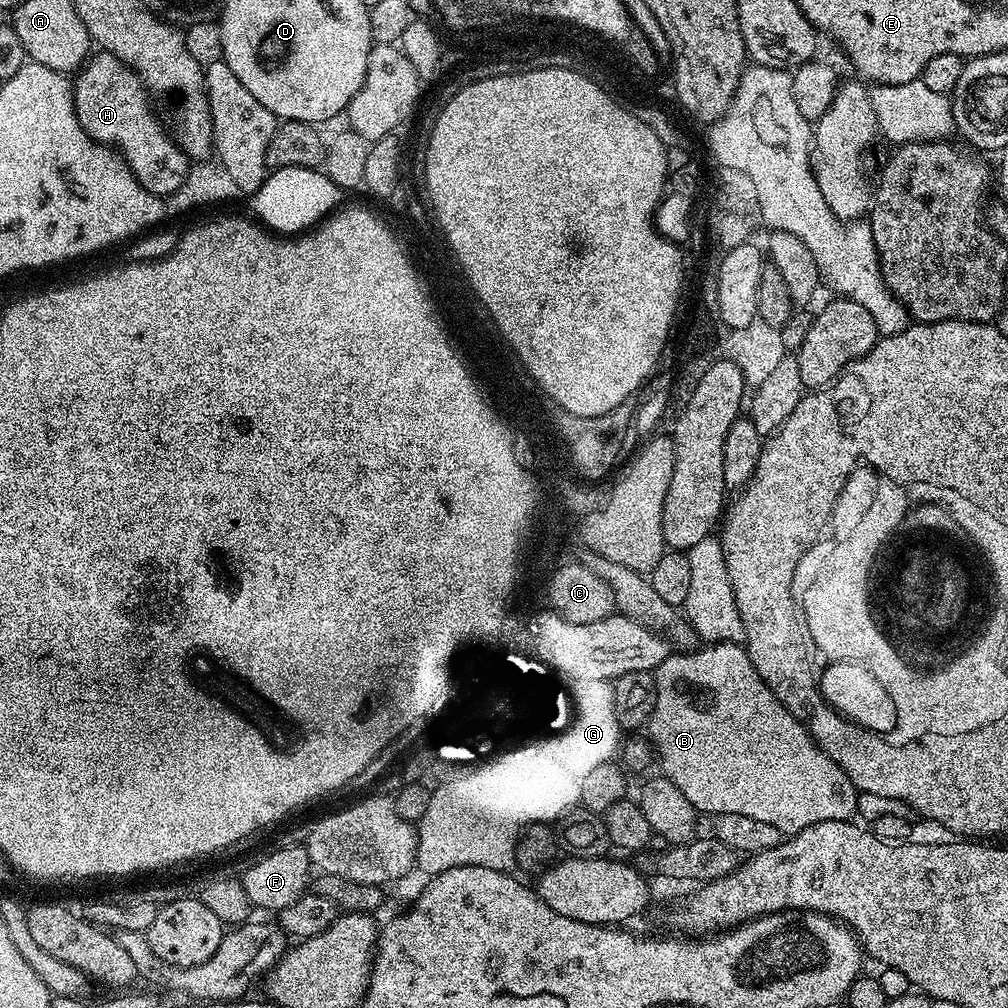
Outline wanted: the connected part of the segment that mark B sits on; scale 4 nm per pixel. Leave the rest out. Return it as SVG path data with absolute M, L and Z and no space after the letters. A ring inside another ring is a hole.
M705 643L695 650L680 650L675 654L669 654L665 660L668 664L660 663L659 668L654 672L657 704L654 706L653 716L649 718L646 733L652 739L652 744L656 747L656 756L660 759L659 775L663 779L674 782L674 786L678 786L678 790L682 790L682 794L686 794L687 800L695 806L697 813L712 812L713 817L722 814L746 814L746 818L755 818L758 822L770 822L770 826L778 826L781 834L795 834L806 830L806 826L814 826L818 822L852 820L857 815L858 793L850 782L850 778L846 778L843 770L817 746L812 735L804 727L804 723L798 718L794 718L794 714L790 714L790 710L786 710L786 706L782 706L782 702L772 693L770 686L766 686L766 682L762 682L758 670L754 670L754 666L750 662L747 647L741 646L739 643ZM688 688L701 688L712 701L703 708L702 705L696 704L695 698L688 693Z

